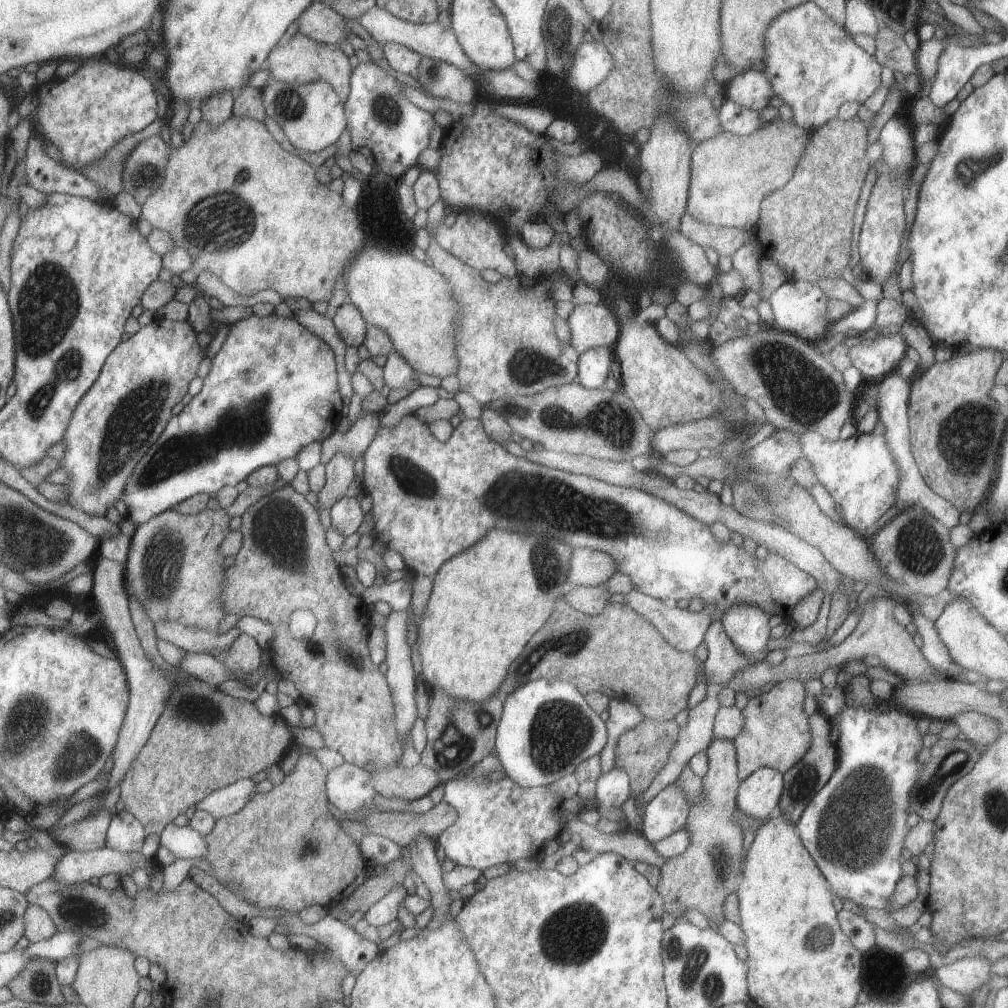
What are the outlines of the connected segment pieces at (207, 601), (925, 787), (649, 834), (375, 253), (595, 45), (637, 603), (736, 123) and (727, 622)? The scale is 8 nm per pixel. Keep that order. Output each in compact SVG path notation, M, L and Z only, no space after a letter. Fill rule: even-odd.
M172 508L137 526L136 533L131 539L127 565L124 565L125 581L129 594L137 596L154 623L164 617L183 626L220 633L219 623L226 612L222 609L219 593L226 567L223 564L225 558L218 554L218 547L232 530L229 526L230 521L231 517L222 508L219 510L206 508L196 515L182 515Z
M956 738L939 739L929 749L929 752L930 760L923 764L920 777L910 792L907 812L908 814L915 813L923 820L935 822L936 818L940 815L947 791L960 778L963 778L974 769L976 762L978 762L982 754L982 749L974 746L968 740L959 740Z
M671 783L647 802L640 833L653 844L661 842L686 827L690 810L685 795Z
M366 244L350 262L343 274L346 277L346 302L358 308L370 327L379 327L391 339L394 350L410 364L418 374L433 375L441 380L457 375L455 331L457 330L457 306L446 278L429 262L418 261L410 252L390 252L390 246Z
M583 41L576 50L565 81L572 90L586 94L609 76L613 68L613 59L608 50L597 41Z
M635 588L625 595L625 605L632 608L637 614L644 616L647 620L650 620L673 648L680 651L695 653L700 644L703 644L706 632L712 622L710 615L713 612L713 606L705 607L703 610L700 610L700 612L694 613L687 609L682 610L682 608L678 608L674 605L670 606L667 601L651 598Z
M728 100L719 109L719 122L723 131L734 135L748 135L765 126L760 114L760 111L745 108Z
M740 604L731 607L720 622L737 652L748 661L758 663L765 661L769 654L771 616L756 606Z

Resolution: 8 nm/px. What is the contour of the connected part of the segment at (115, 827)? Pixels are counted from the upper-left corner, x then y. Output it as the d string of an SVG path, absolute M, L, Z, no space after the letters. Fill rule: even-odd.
M124 809L113 816L107 831L107 847L122 853L141 851L147 835L144 826Z

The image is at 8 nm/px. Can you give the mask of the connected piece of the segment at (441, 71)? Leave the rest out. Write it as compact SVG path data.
M423 57L415 77L430 97L468 105L475 101L477 83L456 66Z

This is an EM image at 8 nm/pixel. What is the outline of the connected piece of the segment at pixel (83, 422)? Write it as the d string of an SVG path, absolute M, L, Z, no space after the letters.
M154 320L151 324L141 327L137 334L130 336L130 338L124 340L124 342L120 342L120 344L112 350L98 379L94 382L90 390L82 396L80 402L78 402L62 438L62 442L66 445L66 455L59 462L59 466L68 473L69 477L65 485L67 489L66 503L68 505L77 507L80 511L88 515L105 517L108 509L114 507L114 504L123 498L126 484L133 474L135 467L138 465L138 462L141 462L141 459L146 455L150 446L153 446L158 441L158 438L162 435L162 432L171 420L173 407L182 401L183 397L188 393L190 381L197 376L199 364L205 357L201 353L202 348L196 341L197 335L198 333L195 332L195 329L190 325L189 321Z

